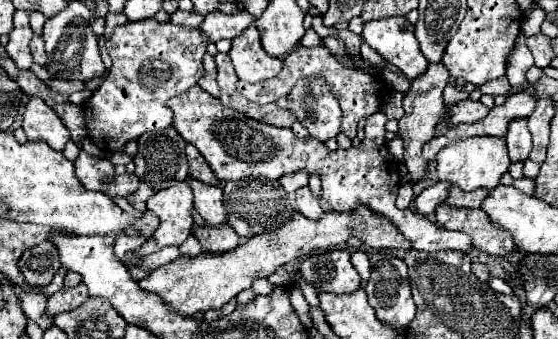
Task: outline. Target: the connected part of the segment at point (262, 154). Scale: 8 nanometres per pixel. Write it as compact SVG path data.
M193 86L191 90L171 98L167 106L173 110L173 128L179 136L193 144L203 158L209 162L211 170L219 178L219 182L241 180L247 176L263 176L267 180L279 180L283 174L307 170L309 174L317 172L323 182L321 196L329 202L333 210L351 212L355 204L367 204L377 214L383 214L399 226L399 232L413 242L415 250L423 252L439 252L439 250L455 250L469 254L473 250L473 242L463 232L447 232L439 230L427 216L419 216L413 210L399 210L395 206L397 190L401 186L399 162L389 154L385 146L385 124L383 112L375 112L366 119L365 138L361 146L351 146L347 150L331 152L323 142L315 138L297 138L291 128L277 128L269 124L261 124L251 120L227 106L223 106L215 96L207 94L201 86Z

